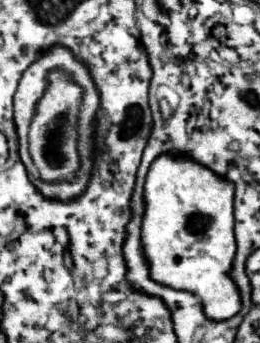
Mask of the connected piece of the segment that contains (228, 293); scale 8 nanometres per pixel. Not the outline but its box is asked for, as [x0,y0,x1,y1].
[141,153,241,321]

